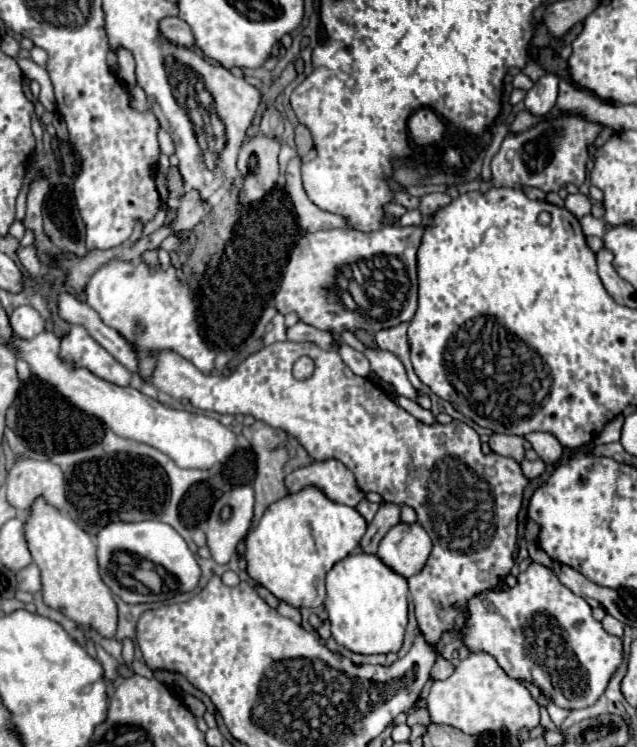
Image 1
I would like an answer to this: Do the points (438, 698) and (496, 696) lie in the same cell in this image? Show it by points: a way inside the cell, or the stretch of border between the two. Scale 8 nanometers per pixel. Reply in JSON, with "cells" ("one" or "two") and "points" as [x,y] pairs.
{"cells":"one","points":[[470,687]]}

